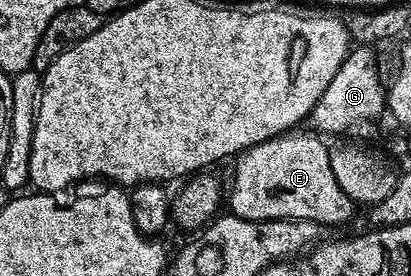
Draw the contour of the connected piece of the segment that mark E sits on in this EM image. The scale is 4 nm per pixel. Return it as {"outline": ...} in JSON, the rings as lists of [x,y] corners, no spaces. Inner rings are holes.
{"outline":[[[289,132],[281,134],[279,138],[267,138],[265,142],[260,142],[257,146],[251,146],[249,150],[243,151],[235,159],[236,171],[232,174],[232,187],[227,187],[226,190],[226,206],[233,214],[237,214],[239,218],[245,218],[246,220],[278,220],[279,218],[294,218],[297,222],[315,222],[321,227],[327,228],[327,226],[336,226],[339,222],[348,222],[352,218],[352,209],[354,209],[354,203],[351,198],[348,197],[348,193],[340,187],[340,179],[334,176],[333,169],[330,168],[330,156],[328,155],[328,146],[325,143],[320,143],[321,139],[317,137],[315,133],[307,132],[308,134],[296,134],[300,132]]]}

